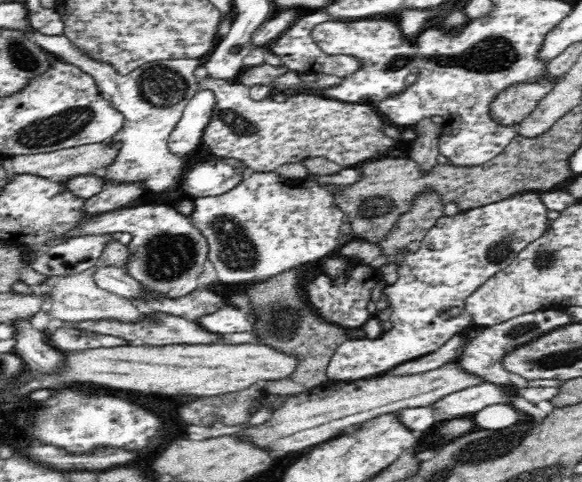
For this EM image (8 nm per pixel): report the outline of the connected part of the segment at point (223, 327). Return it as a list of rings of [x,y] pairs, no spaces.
[[[228,304],[217,309],[211,315],[195,319],[195,322],[209,332],[225,335],[225,333],[251,332],[253,323],[255,323],[255,316]]]

